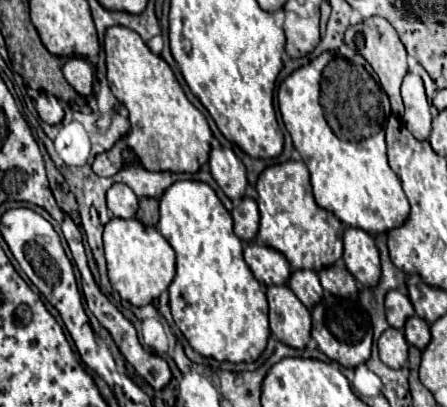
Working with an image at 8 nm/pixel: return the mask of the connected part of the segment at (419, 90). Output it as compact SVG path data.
M408 73L402 83L402 99L406 105L406 111L402 115L402 123L408 127L408 131L416 139L426 139L430 135L431 104L428 101L424 83L420 75Z

